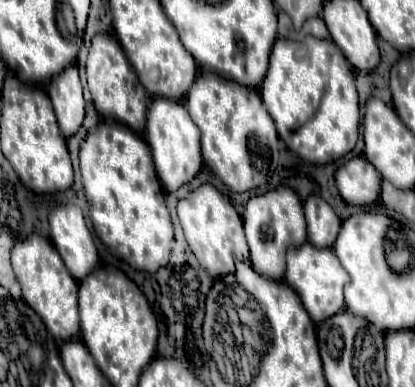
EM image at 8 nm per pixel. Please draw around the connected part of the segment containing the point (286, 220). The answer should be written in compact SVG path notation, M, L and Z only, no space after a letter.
M280 187L264 195L252 197L244 213L244 231L250 245L250 263L262 277L282 281L286 271L286 251L306 243L306 221L302 215L302 203L290 187Z

